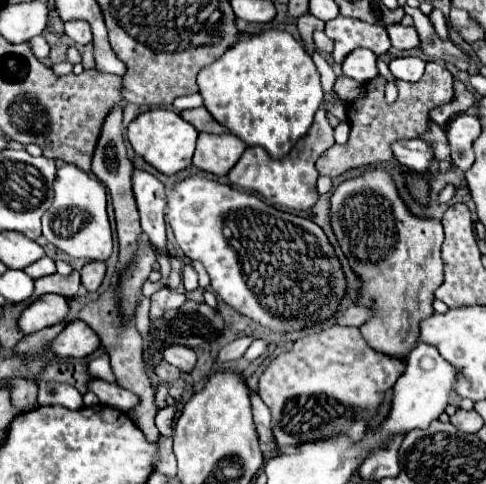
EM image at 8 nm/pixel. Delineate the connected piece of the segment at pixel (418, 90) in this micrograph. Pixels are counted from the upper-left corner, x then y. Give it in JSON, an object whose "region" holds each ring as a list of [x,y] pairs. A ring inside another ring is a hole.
{"region":[[[433,61],[427,63],[425,73],[417,83],[405,83],[405,81],[395,79],[395,85],[399,89],[399,95],[397,95],[397,101],[393,101],[393,105],[385,101],[387,79],[383,75],[377,75],[373,81],[365,83],[363,95],[347,103],[347,109],[349,109],[347,121],[351,125],[349,141],[345,145],[335,143],[331,149],[327,149],[319,157],[317,161],[319,175],[335,179],[349,169],[357,169],[357,167],[365,167],[373,163],[385,163],[385,161],[397,163],[397,159],[393,157],[391,145],[401,139],[421,137],[429,129],[429,123],[431,123],[429,111],[453,99],[453,75],[445,67]]]}

